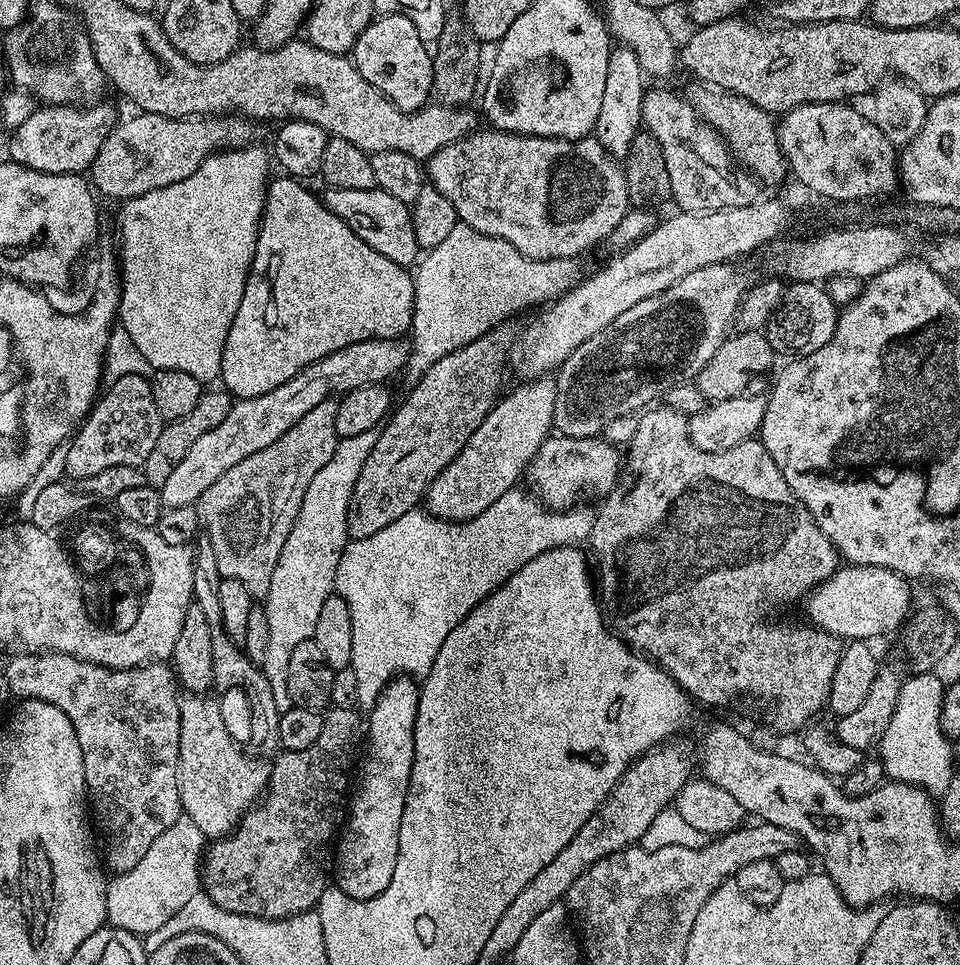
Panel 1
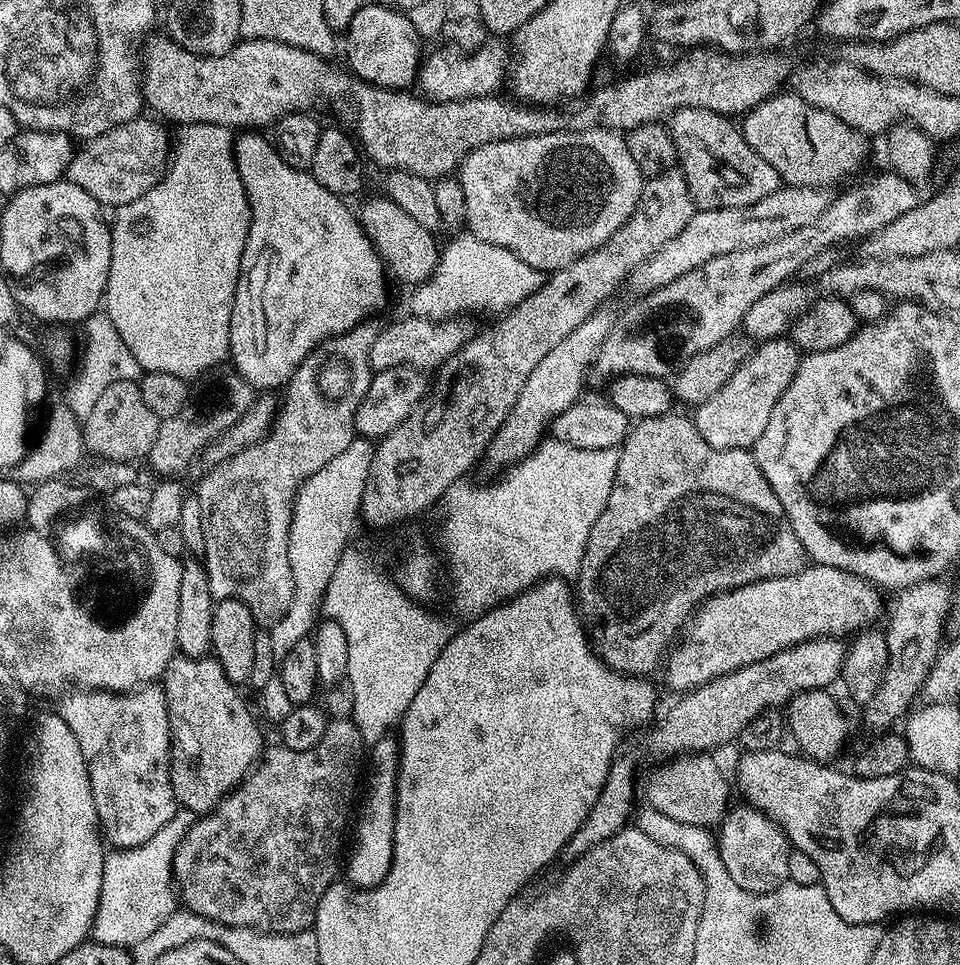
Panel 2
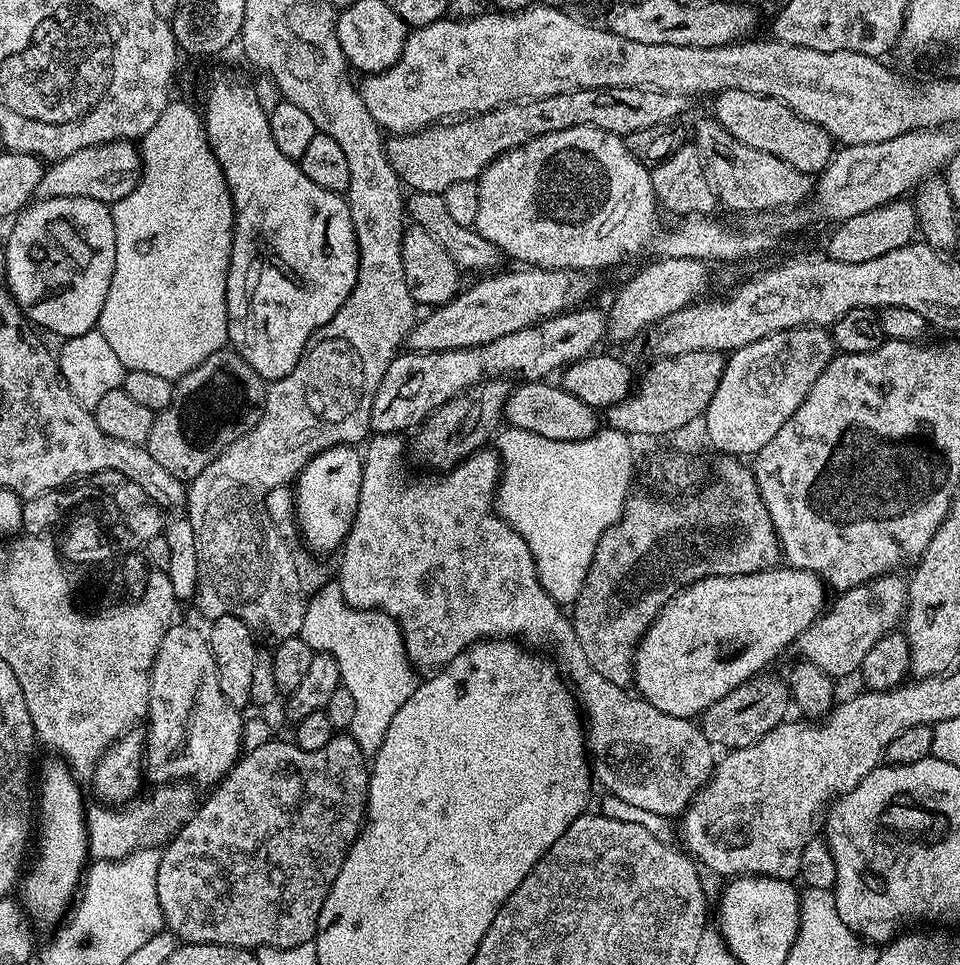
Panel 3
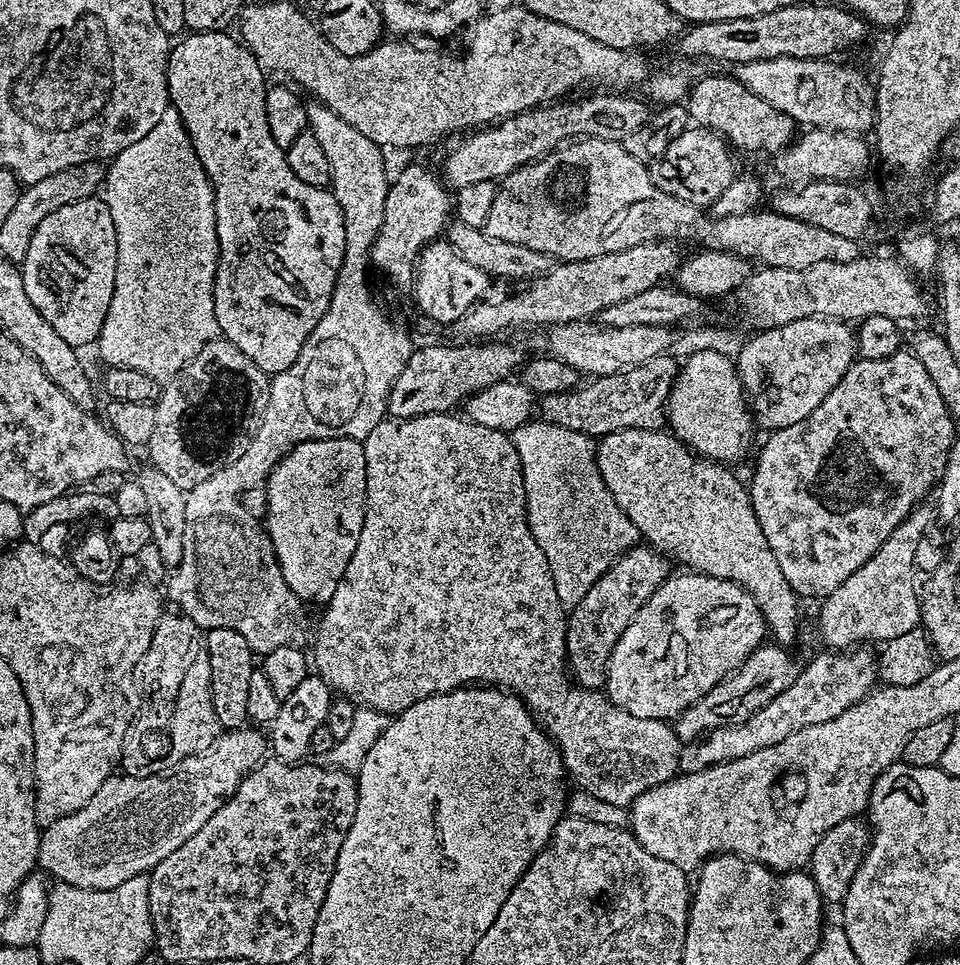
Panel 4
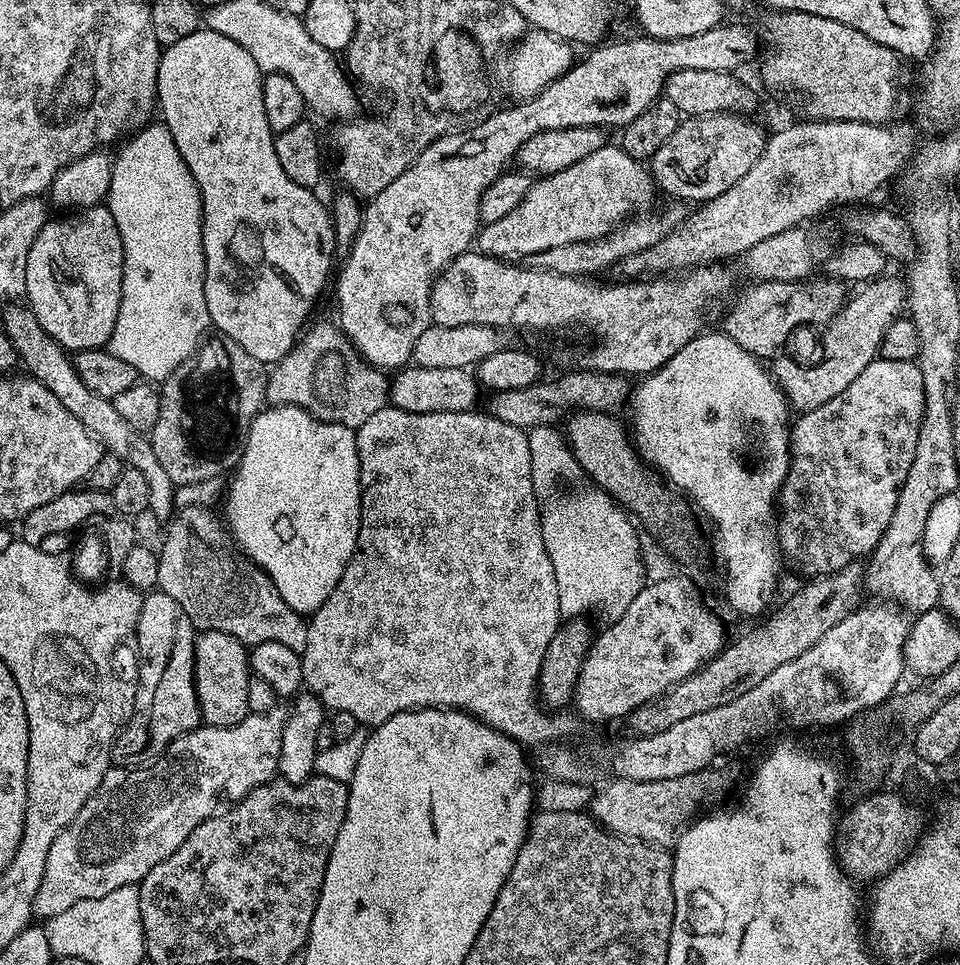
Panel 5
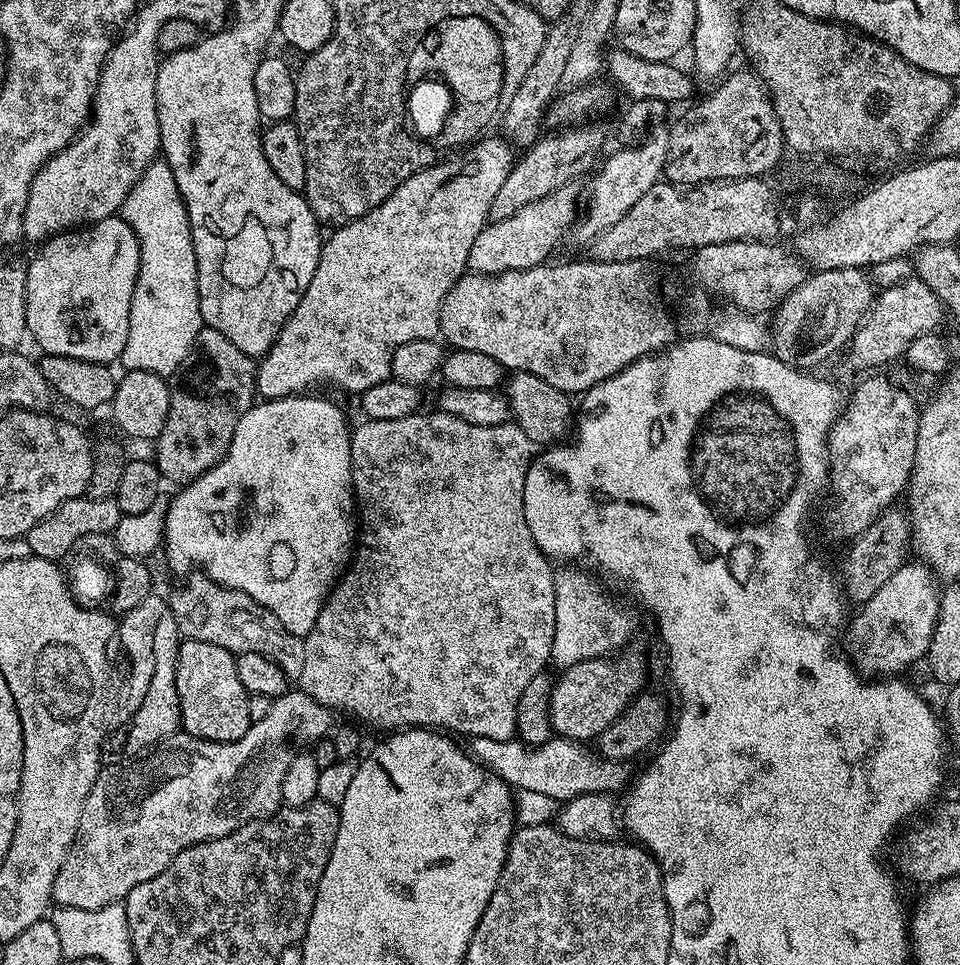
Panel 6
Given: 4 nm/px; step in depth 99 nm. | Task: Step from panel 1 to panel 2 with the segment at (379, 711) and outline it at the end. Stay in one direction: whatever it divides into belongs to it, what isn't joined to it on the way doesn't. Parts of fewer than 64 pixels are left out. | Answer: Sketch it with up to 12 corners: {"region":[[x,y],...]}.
{"region":[[371,745],[342,872],[354,888],[390,874],[399,745]]}

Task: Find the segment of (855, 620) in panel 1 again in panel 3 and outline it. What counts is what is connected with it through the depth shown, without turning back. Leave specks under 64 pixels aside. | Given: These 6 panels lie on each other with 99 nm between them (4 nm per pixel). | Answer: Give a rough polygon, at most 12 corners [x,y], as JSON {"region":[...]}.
{"region":[[787,566],[687,584],[632,658],[635,691],[699,717],[825,611]]}

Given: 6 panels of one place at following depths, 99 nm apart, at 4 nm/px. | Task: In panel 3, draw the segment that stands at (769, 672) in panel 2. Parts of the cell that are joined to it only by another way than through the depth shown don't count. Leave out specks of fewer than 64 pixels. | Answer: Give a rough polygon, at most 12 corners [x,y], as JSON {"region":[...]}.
{"region":[[908,580],[839,593],[794,645],[830,677],[859,673],[901,623]]}

